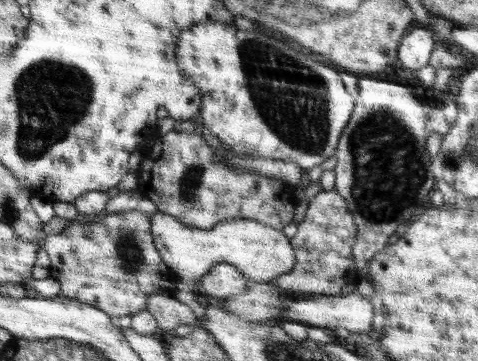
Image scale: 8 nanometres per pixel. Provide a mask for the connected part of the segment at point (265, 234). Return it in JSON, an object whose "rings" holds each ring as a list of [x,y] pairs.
{"rings":[[[160,211],[149,216],[153,242],[163,262],[181,282],[190,287],[197,289],[201,276],[207,274],[215,263],[223,261],[233,264],[251,283],[269,282],[291,272],[295,266],[295,253],[283,230],[260,222],[250,219],[222,221],[211,230],[201,230],[185,226]]]}

